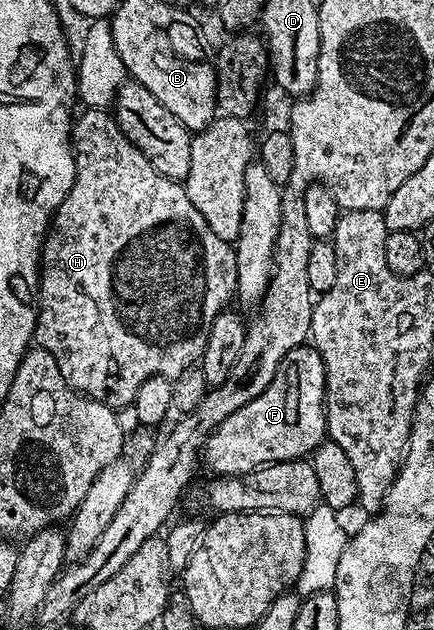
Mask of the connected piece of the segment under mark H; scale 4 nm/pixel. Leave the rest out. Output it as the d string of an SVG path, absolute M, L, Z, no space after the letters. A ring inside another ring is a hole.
M109 109L82 110L83 114L73 119L72 145L74 148L74 183L58 205L54 217L50 219L50 229L44 235L42 253L40 255L40 277L38 279L38 296L36 305L38 319L34 329L33 341L41 349L46 350L52 360L60 368L60 376L68 380L68 384L79 394L94 398L111 408L129 407L133 403L136 392L152 376L159 374L168 379L179 378L186 370L195 369L202 361L205 345L208 342L213 321L219 313L231 304L238 289L238 273L236 272L236 256L231 243L220 240L212 228L208 228L208 220L196 212L196 204L188 200L185 185L181 181L164 176L148 164L146 157L128 140L128 136L118 127L113 113Z

